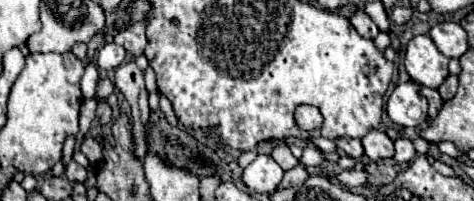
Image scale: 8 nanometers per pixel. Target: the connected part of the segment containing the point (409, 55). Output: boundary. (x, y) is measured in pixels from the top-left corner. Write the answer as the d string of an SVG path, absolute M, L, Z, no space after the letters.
M414 36L408 42L404 66L416 84L428 88L438 88L448 76L448 58L438 52L430 36Z

